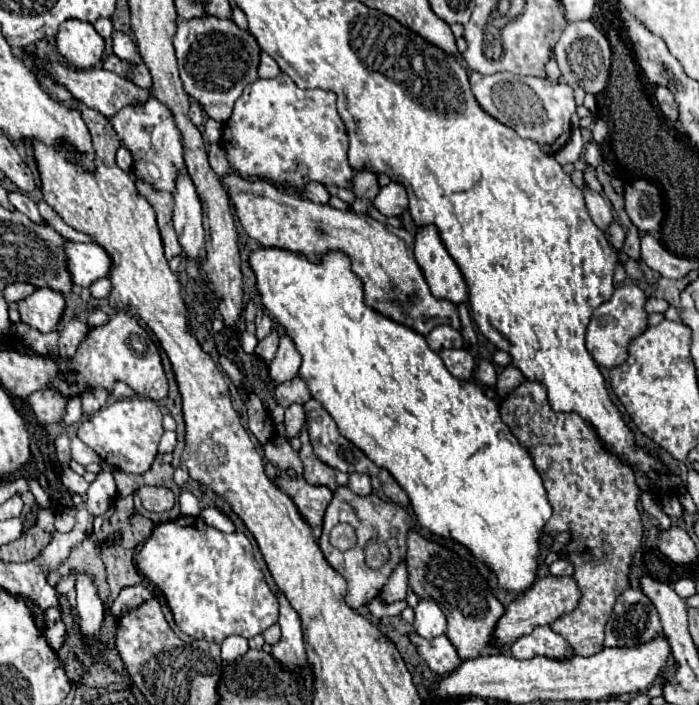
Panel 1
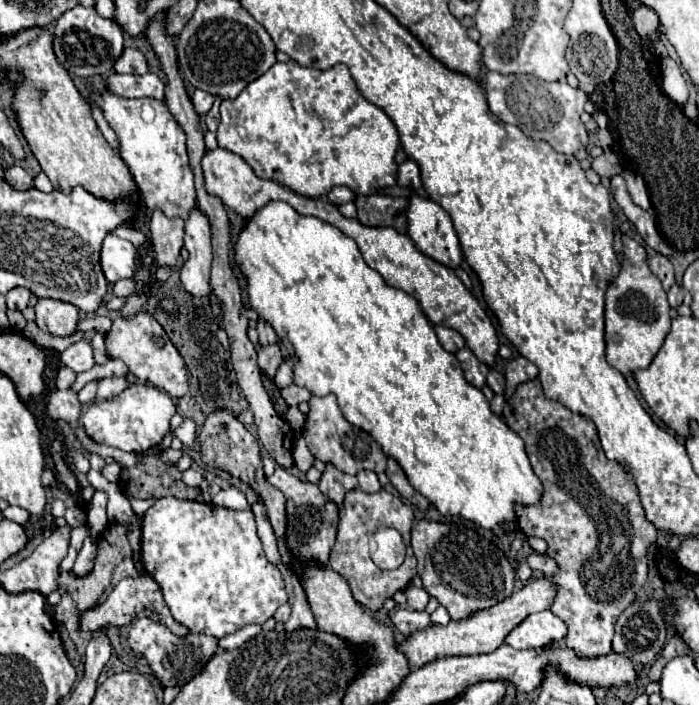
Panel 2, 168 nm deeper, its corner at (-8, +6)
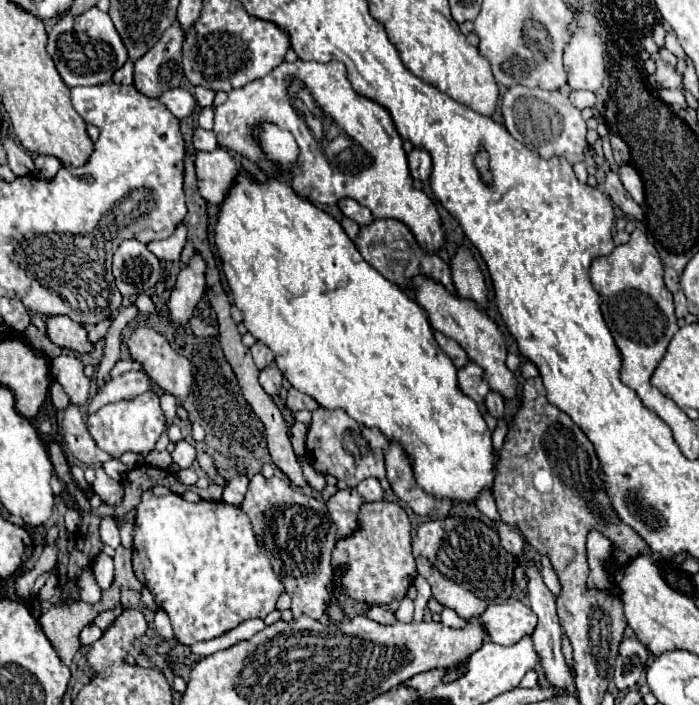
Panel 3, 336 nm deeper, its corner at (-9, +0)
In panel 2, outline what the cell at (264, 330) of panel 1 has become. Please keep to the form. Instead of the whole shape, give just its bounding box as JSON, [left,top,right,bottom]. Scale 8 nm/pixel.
[257,319,277,345]

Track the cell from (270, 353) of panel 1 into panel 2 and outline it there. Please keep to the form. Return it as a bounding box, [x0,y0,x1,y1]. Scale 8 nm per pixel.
[259,343,283,379]

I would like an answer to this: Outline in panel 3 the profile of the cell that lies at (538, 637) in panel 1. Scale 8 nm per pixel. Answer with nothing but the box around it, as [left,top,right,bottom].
[478,599,536,645]

